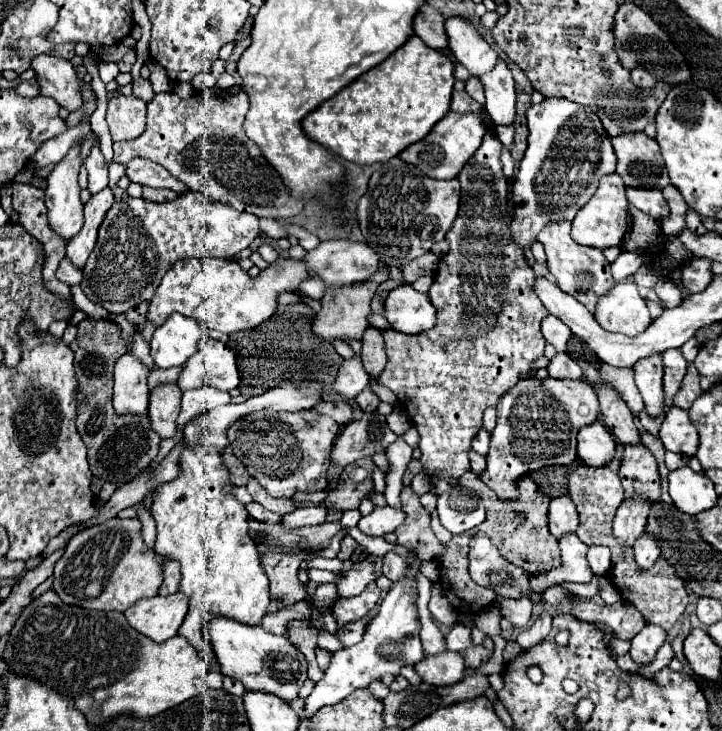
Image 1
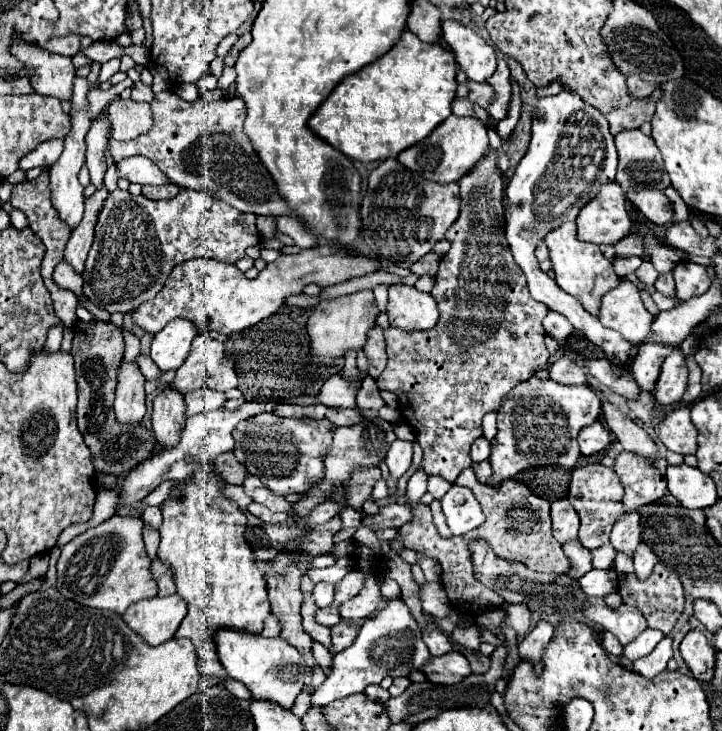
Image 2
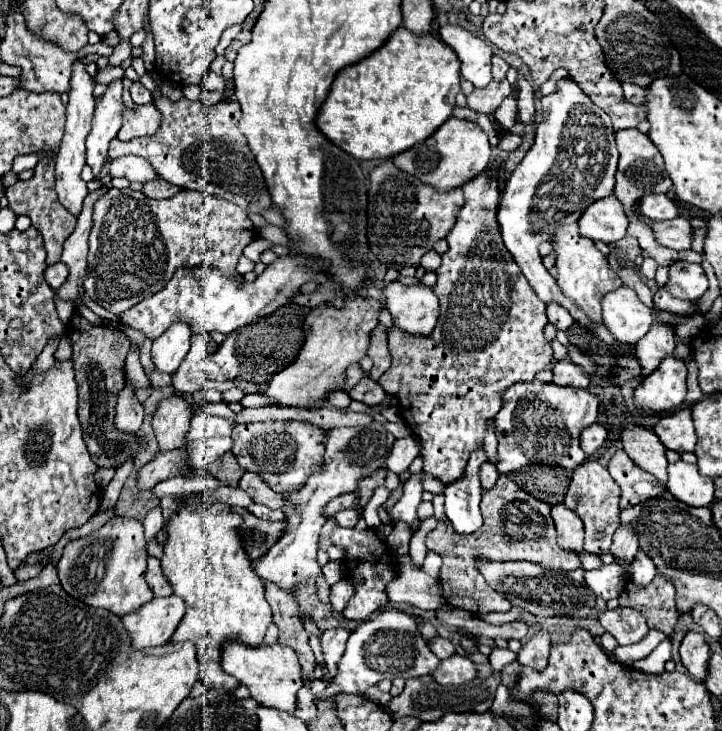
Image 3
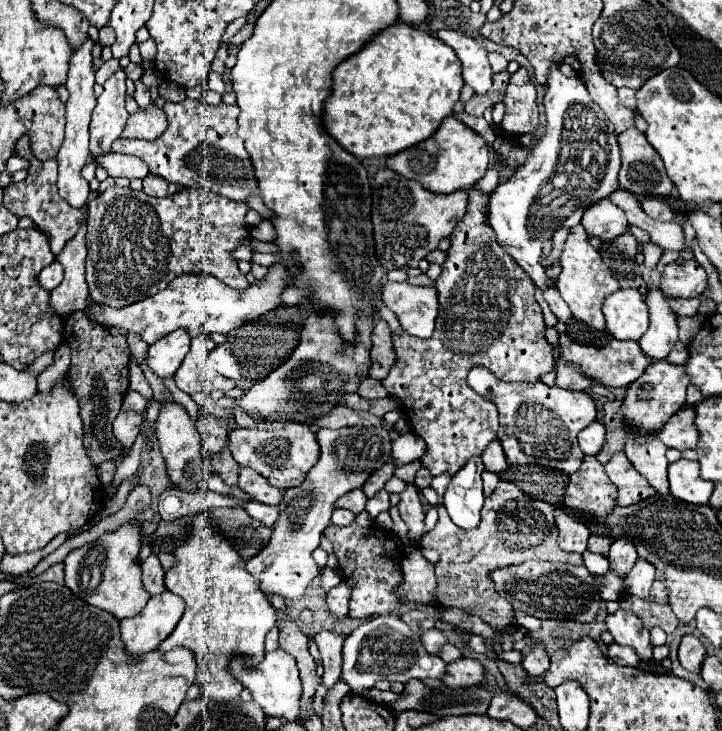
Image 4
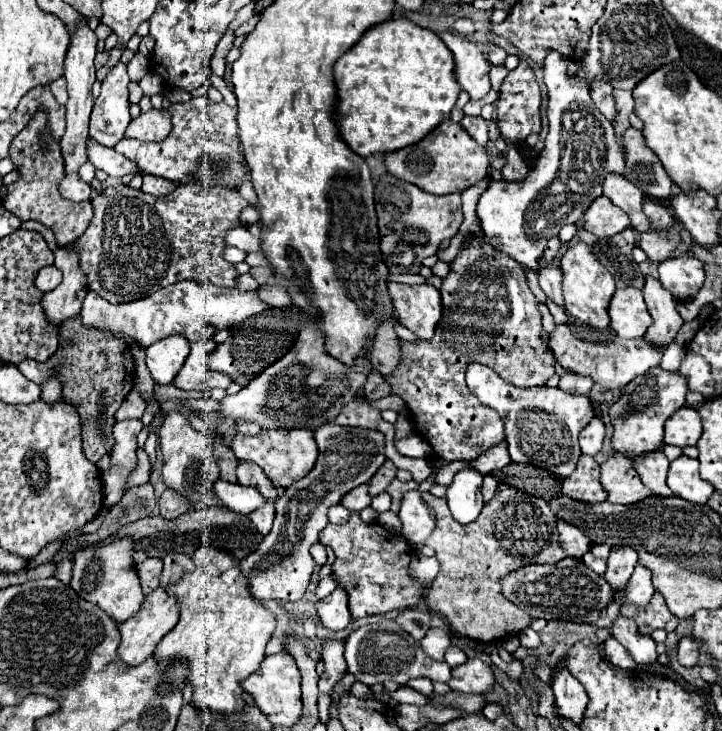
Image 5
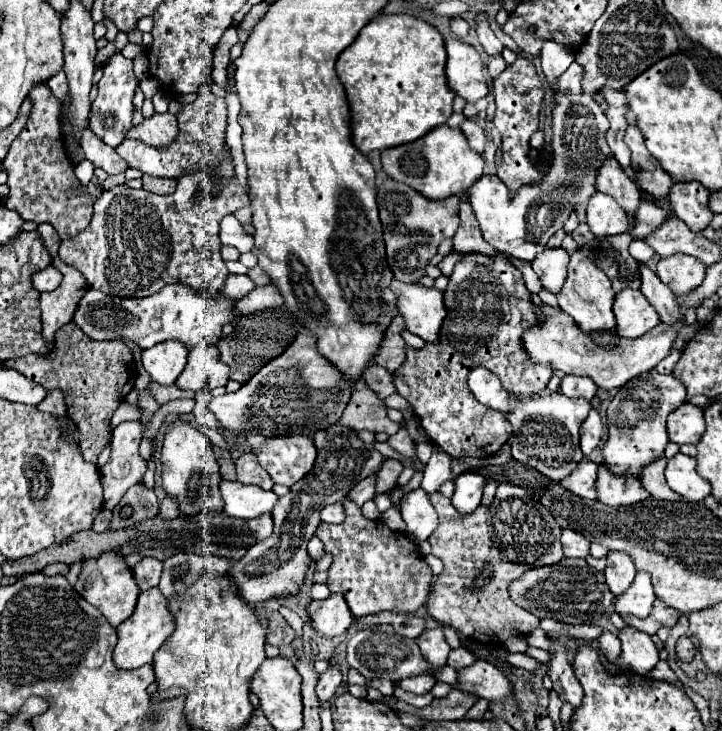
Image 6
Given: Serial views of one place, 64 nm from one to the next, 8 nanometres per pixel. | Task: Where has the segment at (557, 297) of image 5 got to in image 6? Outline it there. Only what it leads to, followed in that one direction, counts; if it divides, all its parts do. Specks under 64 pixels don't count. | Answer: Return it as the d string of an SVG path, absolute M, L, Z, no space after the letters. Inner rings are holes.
M558 246L558 248L544 248L534 258L532 268L540 276L542 286L556 294L562 288L564 280L566 280L568 262L570 262L570 254L562 246Z

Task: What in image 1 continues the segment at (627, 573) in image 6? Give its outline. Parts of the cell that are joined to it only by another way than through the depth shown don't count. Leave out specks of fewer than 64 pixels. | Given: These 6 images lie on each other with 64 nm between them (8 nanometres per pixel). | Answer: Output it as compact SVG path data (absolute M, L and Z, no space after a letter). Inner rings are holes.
M632 498L632 500L622 502L622 506L618 508L616 518L614 518L616 542L622 542L628 548L634 546L638 536L644 532L650 506L652 506L652 502L646 502L644 498Z

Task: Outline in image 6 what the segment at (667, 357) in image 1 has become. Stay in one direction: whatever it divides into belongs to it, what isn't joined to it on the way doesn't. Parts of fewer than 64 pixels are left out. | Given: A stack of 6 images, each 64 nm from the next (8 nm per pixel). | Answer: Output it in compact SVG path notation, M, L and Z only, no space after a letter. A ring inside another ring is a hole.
M650 370L626 382L626 386L616 392L608 406L608 440L602 448L602 466L614 474L634 474L640 478L642 470L650 462L664 458L664 450L670 442L666 434L666 418L684 400L686 390L672 374L664 376L656 370Z

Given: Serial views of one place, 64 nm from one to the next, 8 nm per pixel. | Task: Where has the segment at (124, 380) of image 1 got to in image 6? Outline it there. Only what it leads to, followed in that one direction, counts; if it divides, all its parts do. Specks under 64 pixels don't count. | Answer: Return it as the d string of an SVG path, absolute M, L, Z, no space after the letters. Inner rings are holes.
M122 422L112 432L112 456L100 466L100 480L104 486L104 508L114 510L130 486L142 482L148 460L138 452L140 446L140 422Z

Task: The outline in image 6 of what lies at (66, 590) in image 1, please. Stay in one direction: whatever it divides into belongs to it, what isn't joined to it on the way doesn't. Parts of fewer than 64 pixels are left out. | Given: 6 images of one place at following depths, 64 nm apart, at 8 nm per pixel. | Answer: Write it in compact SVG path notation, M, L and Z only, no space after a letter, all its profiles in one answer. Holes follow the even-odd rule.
M102 554L96 560L84 562L84 570L74 588L86 602L94 604L114 628L132 616L138 594L140 594L140 588L134 582L132 572L124 564L124 558L118 554Z

